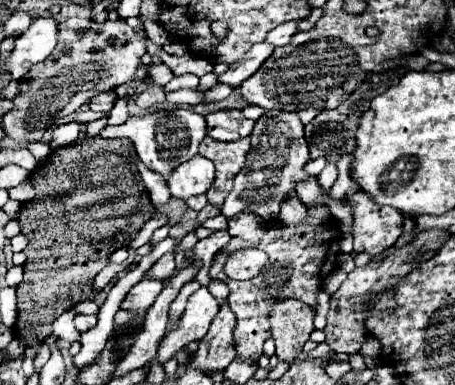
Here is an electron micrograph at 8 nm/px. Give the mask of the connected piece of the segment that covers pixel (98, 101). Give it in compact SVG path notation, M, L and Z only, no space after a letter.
M109 90L109 92L105 92L105 94L97 94L97 98L93 98L93 100L89 102L89 108L91 108L93 112L109 112L109 110L113 108L115 100L117 100L115 90Z

